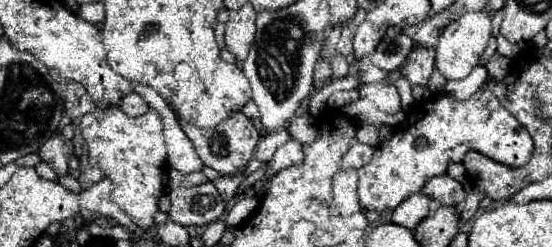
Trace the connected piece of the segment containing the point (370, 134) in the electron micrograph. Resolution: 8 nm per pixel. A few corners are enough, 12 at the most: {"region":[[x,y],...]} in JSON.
{"region":[[369,124],[357,130],[357,140],[375,148],[381,146],[381,134]]}

